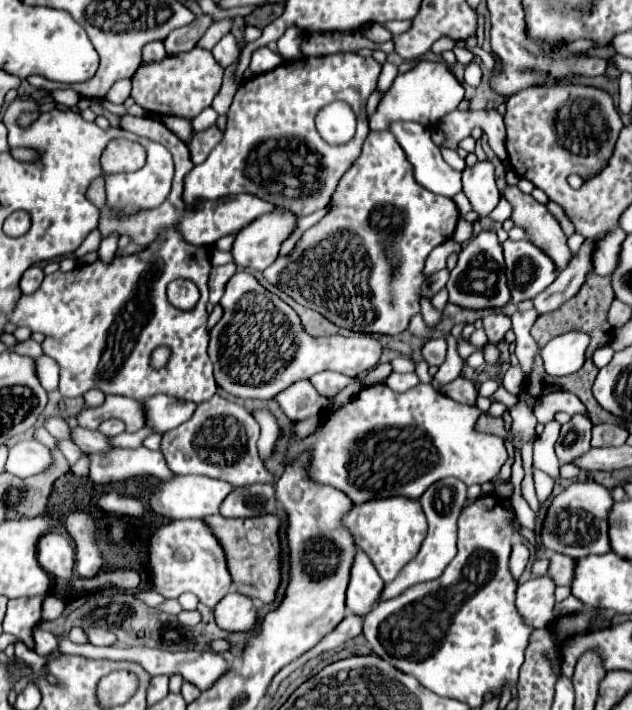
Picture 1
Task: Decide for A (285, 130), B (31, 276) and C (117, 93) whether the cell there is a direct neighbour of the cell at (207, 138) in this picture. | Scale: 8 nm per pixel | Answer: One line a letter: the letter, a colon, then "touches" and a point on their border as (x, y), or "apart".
A: touches (211, 151)
B: apart
C: apart

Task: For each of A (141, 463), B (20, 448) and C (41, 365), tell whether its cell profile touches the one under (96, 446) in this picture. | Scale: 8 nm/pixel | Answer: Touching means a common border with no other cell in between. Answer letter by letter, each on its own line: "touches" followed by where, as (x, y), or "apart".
A: touches (96, 452)
B: apart
C: apart

